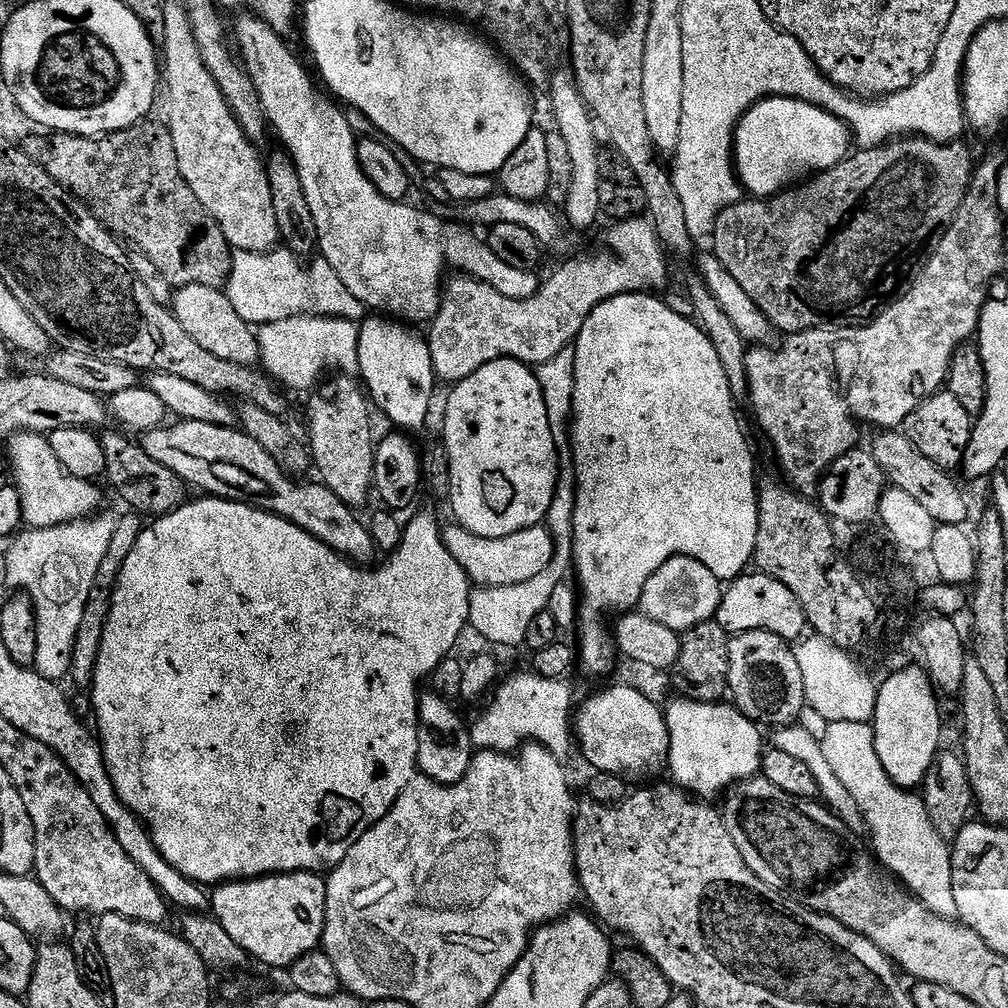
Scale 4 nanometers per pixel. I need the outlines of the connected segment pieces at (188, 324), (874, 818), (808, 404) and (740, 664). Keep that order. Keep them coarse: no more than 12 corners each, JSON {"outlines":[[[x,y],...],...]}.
{"outlines":[[[186,284],[170,311],[226,362],[259,365],[260,337],[227,291]],[[871,723],[823,746],[872,831],[875,859],[955,917],[949,841],[882,770]],[[975,165],[914,287],[752,346],[747,403],[801,494],[948,383],[1004,268]],[[732,636],[728,692],[758,726],[795,725],[806,705],[795,647]]]}

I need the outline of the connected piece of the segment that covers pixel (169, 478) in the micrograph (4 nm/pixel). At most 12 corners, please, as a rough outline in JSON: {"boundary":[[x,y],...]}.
{"boundary":[[127,435],[100,436],[104,476],[144,518],[186,503],[178,474]]}

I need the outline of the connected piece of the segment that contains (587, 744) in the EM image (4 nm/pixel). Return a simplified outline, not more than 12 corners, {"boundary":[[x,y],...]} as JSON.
{"boundary":[[620,684],[574,712],[596,772],[648,782],[669,767],[662,708]]}

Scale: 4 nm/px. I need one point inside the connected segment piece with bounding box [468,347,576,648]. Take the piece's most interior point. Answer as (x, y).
(501, 615)

